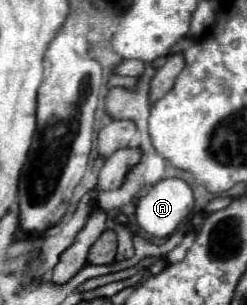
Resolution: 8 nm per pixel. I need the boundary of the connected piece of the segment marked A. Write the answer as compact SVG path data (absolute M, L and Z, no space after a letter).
M170 177L154 183L136 201L136 223L152 237L172 235L194 209L194 195L186 181Z

